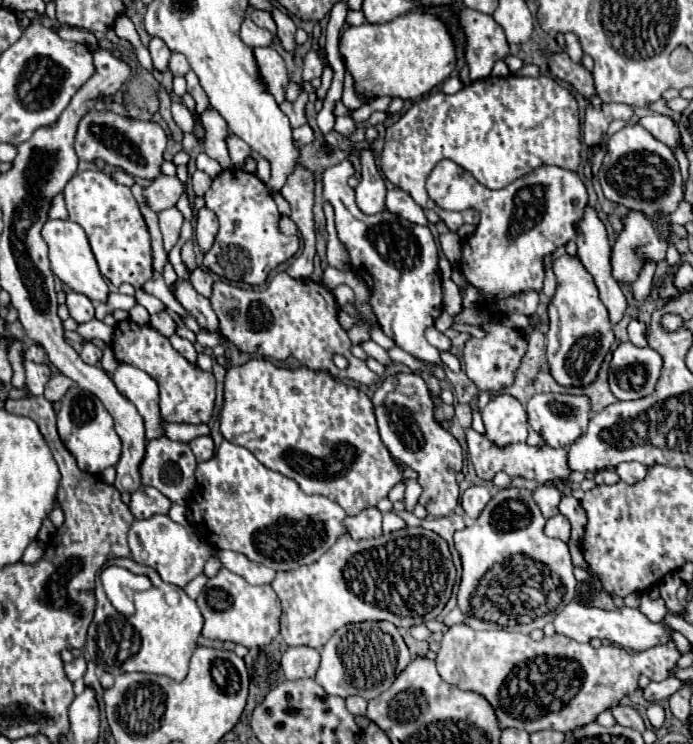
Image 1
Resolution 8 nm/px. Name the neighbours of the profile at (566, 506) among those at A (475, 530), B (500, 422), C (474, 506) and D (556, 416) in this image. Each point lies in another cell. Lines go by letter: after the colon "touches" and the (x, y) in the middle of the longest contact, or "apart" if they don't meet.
A: touches (570, 554)
B: apart
C: apart
D: apart

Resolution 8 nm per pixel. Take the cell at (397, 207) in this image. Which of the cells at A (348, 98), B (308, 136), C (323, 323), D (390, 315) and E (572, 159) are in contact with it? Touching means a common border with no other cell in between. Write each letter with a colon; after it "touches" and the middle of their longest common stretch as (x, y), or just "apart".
A: apart
B: apart
C: apart
D: touches (405, 218)
E: touches (409, 195)

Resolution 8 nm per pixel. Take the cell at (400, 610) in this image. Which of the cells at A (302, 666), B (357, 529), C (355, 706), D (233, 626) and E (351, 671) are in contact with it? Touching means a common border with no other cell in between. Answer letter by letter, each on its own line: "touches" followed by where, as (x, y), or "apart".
A: touches (304, 645)
B: touches (362, 538)
C: apart
D: touches (280, 608)
E: touches (359, 622)

